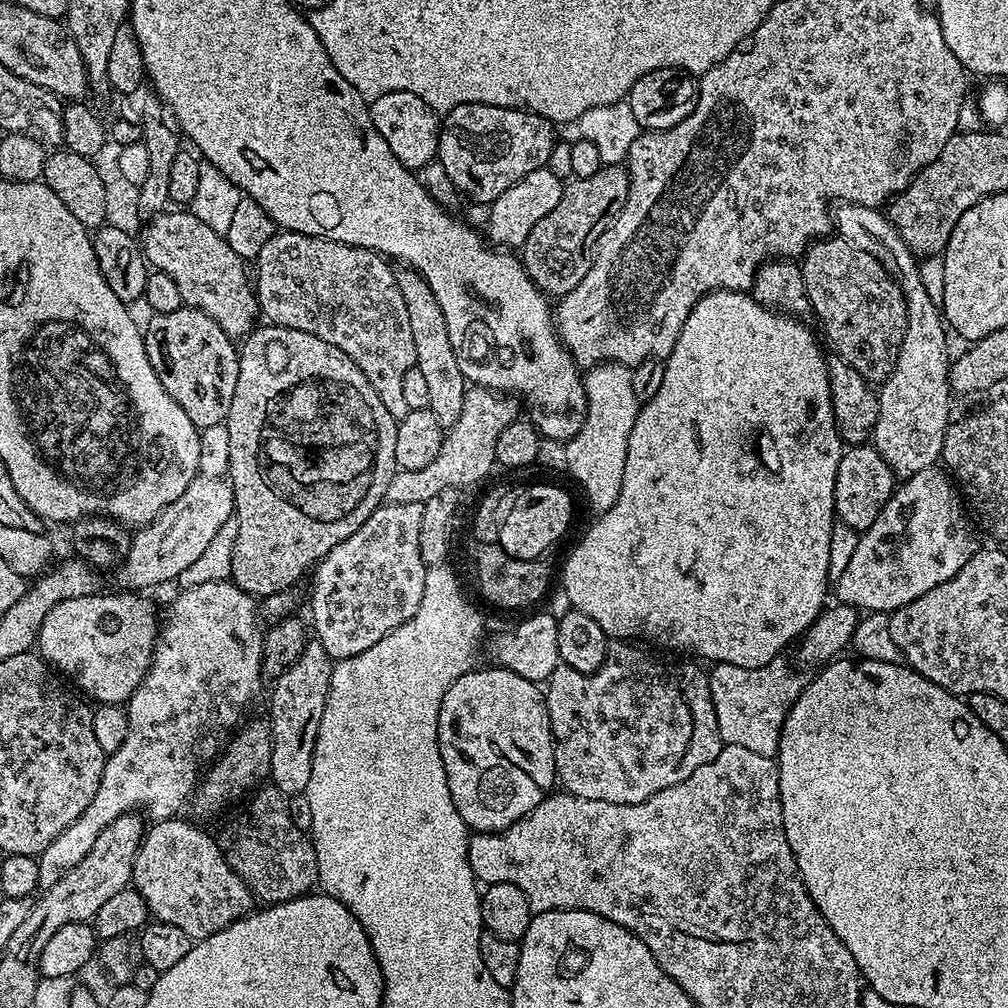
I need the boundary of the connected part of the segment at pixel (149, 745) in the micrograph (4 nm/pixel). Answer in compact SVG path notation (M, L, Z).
M231 579L203 583L200 586L177 591L177 593L176 601L169 606L168 617L165 620L163 617L162 627L156 637L156 651L152 654L152 665L148 667L147 674L144 675L142 682L134 690L134 694L126 701L126 711L128 713L126 742L122 742L122 746L118 746L118 750L105 759L102 782L98 782L98 794L94 794L90 806L86 806L86 810L82 810L82 814L78 814L78 818L74 822L70 822L70 826L66 826L66 830L62 830L62 834L58 834L58 838L54 838L54 842L50 842L50 846L46 846L44 853L38 857L40 865L38 884L41 889L52 888L54 882L58 882L58 878L62 878L62 874L74 870L74 866L78 866L78 862L82 862L82 858L86 858L86 854L90 854L90 850L94 846L94 838L98 838L98 834L102 834L102 830L106 830L106 826L110 826L125 814L140 813L147 817L149 821L155 822L157 820L170 820L177 814L183 813L180 811L183 808L185 811L186 805L191 801L192 793L195 792L196 785L202 779L202 773L223 752L224 745L228 743L233 733L241 727L242 721L245 719L244 711L251 706L252 699L260 692L260 684L262 685L260 667L264 661L264 632L262 627L260 628L259 618L256 617L256 608L258 612L257 597L251 596L249 592L242 591L240 587L232 583Z

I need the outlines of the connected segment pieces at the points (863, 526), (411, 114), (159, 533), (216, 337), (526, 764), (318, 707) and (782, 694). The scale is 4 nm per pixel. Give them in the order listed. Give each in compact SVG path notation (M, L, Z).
M865 442L849 447L838 462L838 478L834 482L835 519L856 532L864 533L874 525L874 520L882 513L882 508L897 487L897 477L875 446Z
M398 90L390 94L382 94L368 105L370 118L374 122L374 130L386 138L386 146L402 166L413 170L421 170L428 163L437 159L440 150L441 117L429 104L422 102L418 94L410 94L406 90Z
M197 474L182 498L166 506L156 520L145 524L132 536L128 553L115 569L116 580L120 583L117 585L124 590L148 590L144 588L176 582L182 570L193 565L205 553L206 546L210 546L215 536L233 519L235 506L236 499L227 479Z
M185 306L171 314L155 314L151 319L148 328L146 324L143 329L144 345L150 366L154 366L154 374L158 374L158 382L162 382L166 394L170 394L170 398L190 414L190 420L201 430L225 423L230 414L230 402L234 402L234 386L238 386L240 369L240 354L233 337L228 336L226 330L222 330L222 326L200 308Z
M480 667L462 674L446 690L438 714L436 741L450 786L450 798L454 798L454 806L458 814L462 814L465 824L473 833L500 832L523 816L529 816L557 787L554 741L548 701L541 685L514 674L509 668Z
M309 639L298 662L284 669L284 673L271 685L272 770L270 780L278 791L289 798L308 791L316 735L318 726L322 722L322 710L326 710L333 663L334 661L328 657L319 640Z
M784 658L757 668L718 663L713 663L711 668L707 678L721 741L746 746L746 750L754 750L754 754L775 757L780 750L782 726L788 711L804 689L805 677L800 677Z

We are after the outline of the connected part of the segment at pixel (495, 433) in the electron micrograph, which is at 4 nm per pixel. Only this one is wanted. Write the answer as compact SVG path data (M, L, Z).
M469 387L464 393L462 414L458 414L458 422L454 422L454 426L444 433L438 458L434 458L434 462L422 470L397 471L390 478L390 486L386 486L385 501L389 504L425 504L442 490L465 490L471 484L486 479L492 468L497 467L498 437L502 430L506 430L506 426L510 426L510 422L518 419L515 402L511 395L494 392L490 388Z

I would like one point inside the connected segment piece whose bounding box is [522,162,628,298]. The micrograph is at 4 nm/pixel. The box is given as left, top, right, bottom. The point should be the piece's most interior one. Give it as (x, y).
(559, 251)

